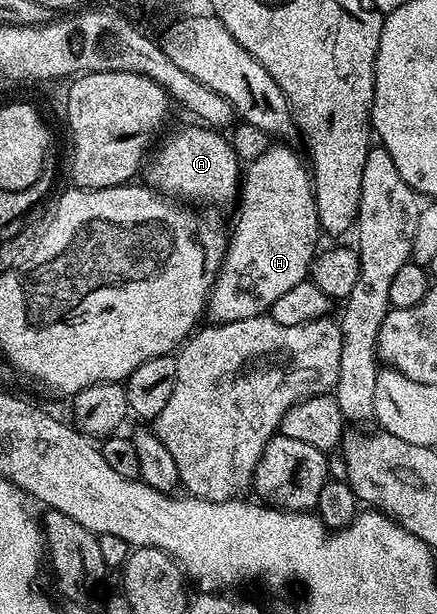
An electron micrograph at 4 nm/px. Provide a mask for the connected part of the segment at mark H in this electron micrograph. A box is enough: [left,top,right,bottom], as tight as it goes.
[206,143,320,325]

